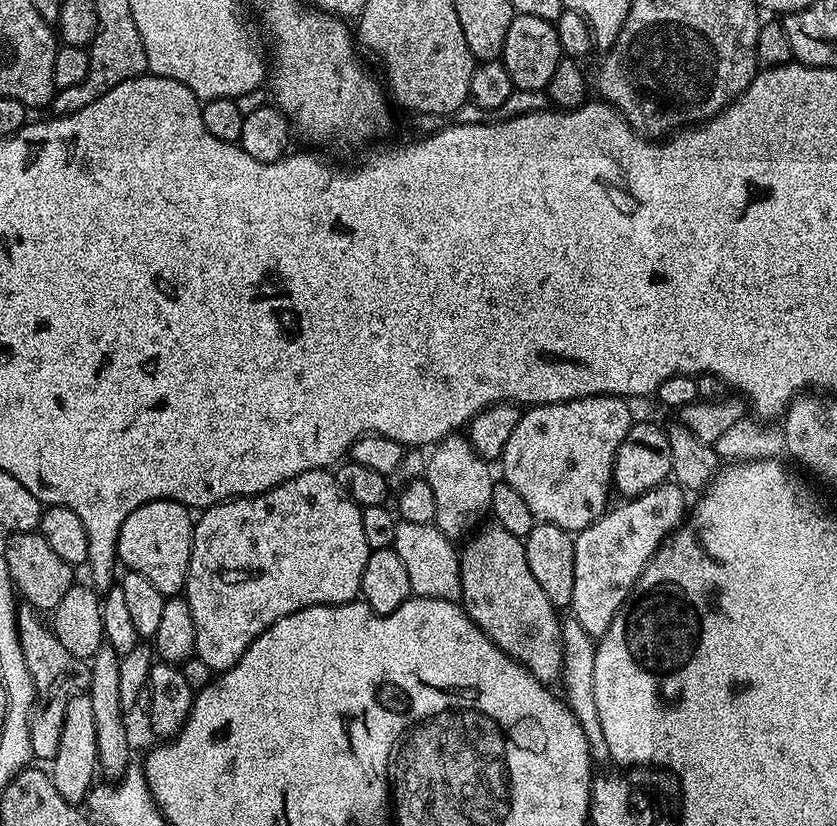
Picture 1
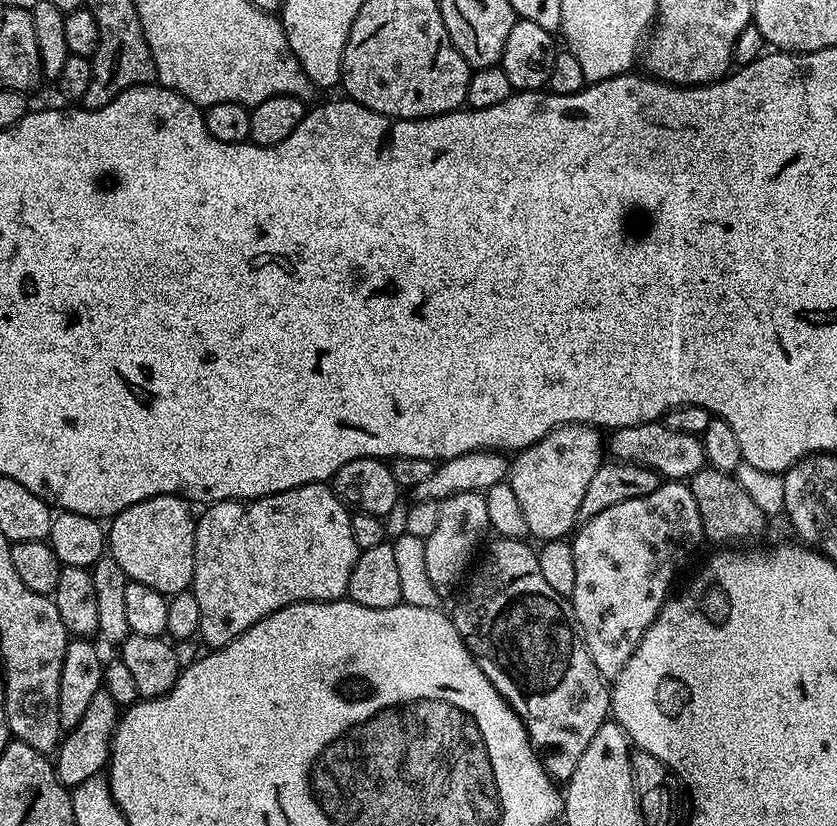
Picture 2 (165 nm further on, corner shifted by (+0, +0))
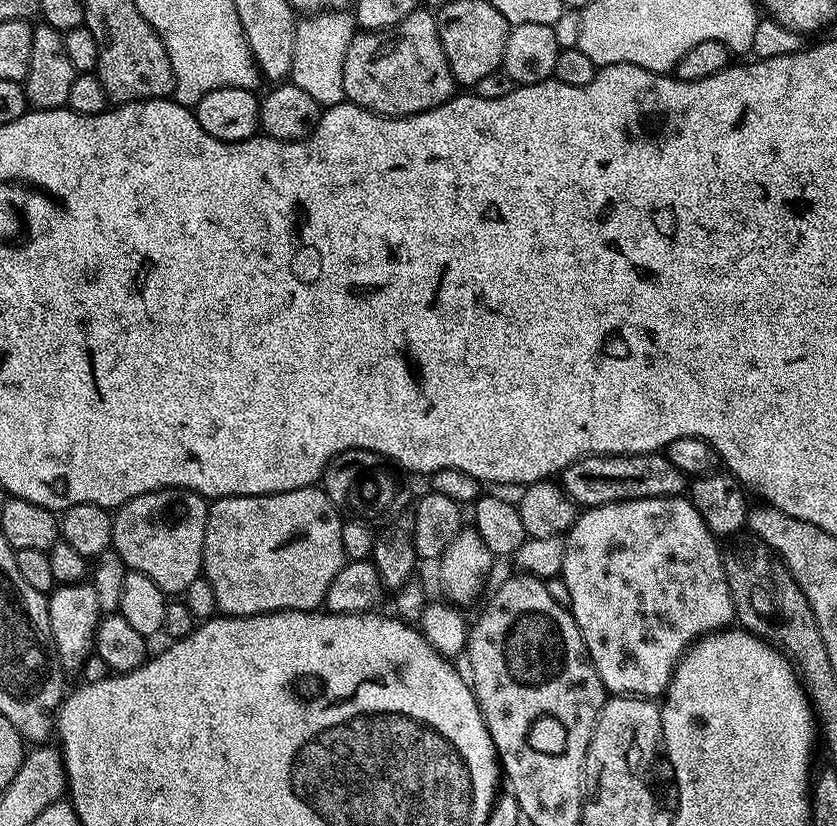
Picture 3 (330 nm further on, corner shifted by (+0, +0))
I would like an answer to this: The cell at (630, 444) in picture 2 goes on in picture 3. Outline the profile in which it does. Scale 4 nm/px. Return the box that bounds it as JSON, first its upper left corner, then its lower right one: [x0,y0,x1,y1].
[562,451,690,509]

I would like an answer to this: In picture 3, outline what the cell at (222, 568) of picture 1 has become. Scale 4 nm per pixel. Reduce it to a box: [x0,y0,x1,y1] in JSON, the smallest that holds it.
[202,486,345,616]

